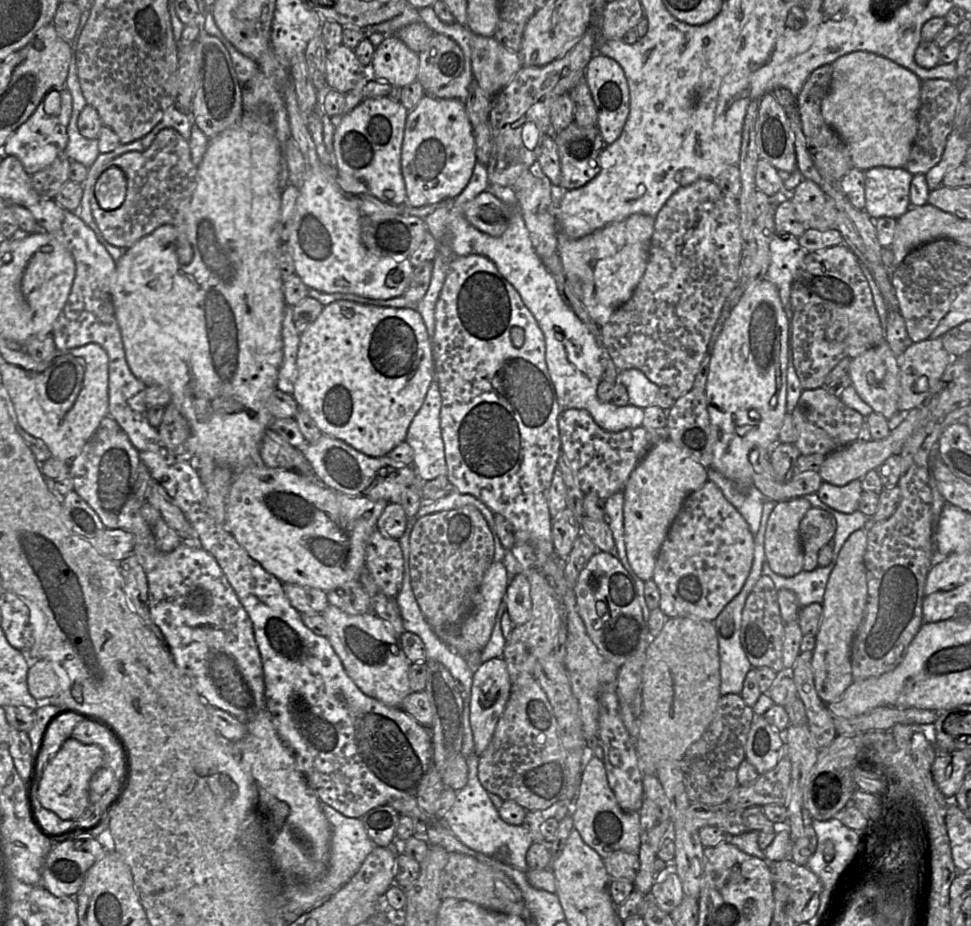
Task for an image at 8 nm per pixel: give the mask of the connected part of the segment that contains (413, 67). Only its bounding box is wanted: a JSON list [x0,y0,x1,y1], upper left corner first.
[368,36,419,88]

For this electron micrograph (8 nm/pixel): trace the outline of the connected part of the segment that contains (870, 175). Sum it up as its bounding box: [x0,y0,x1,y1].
[865,167,913,219]

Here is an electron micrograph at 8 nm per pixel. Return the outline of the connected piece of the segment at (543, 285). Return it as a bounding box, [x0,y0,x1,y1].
[389,161,660,432]

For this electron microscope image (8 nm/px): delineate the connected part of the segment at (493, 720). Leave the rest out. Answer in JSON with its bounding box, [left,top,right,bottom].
[469,658,511,756]

